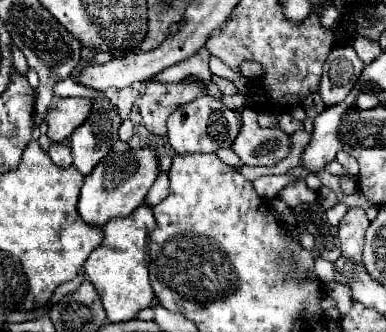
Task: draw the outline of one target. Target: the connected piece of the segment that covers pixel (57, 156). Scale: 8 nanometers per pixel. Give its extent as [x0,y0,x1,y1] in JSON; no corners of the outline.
[47,144,73,168]

